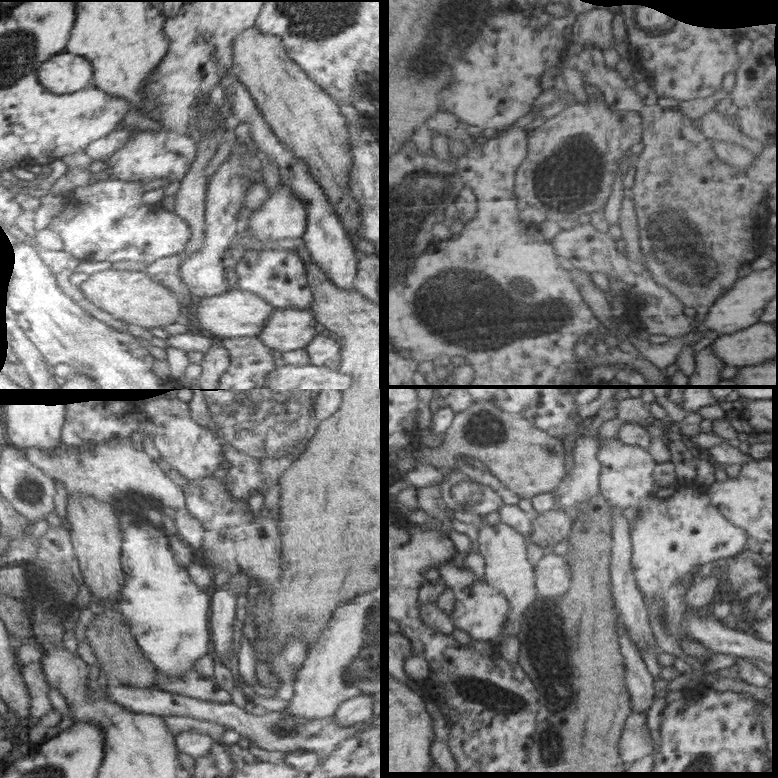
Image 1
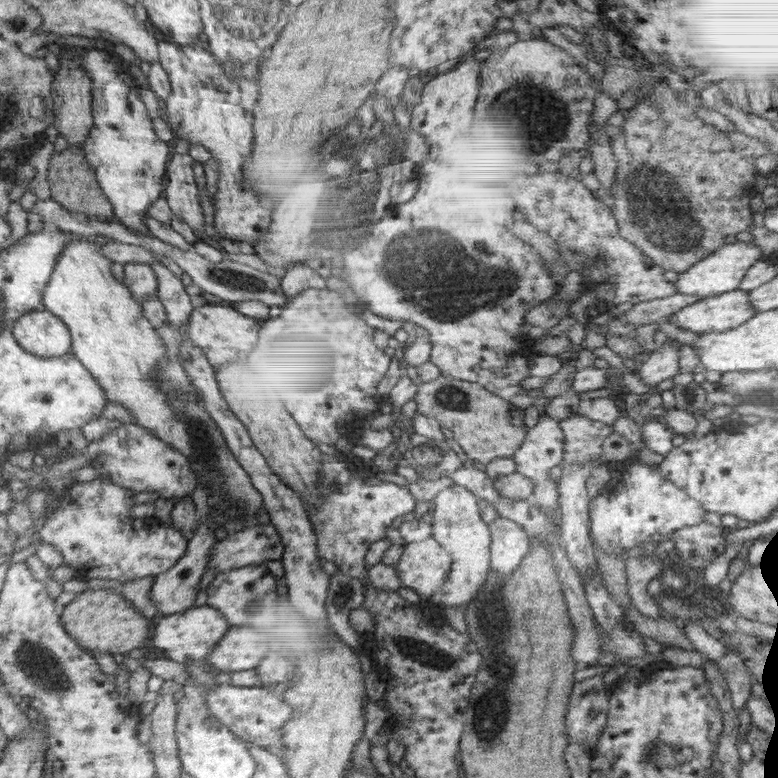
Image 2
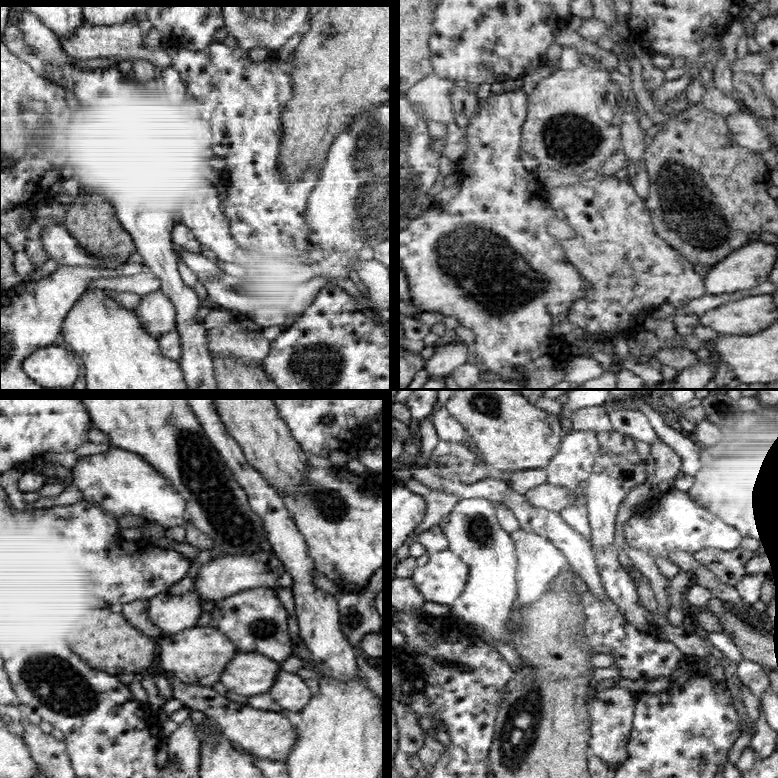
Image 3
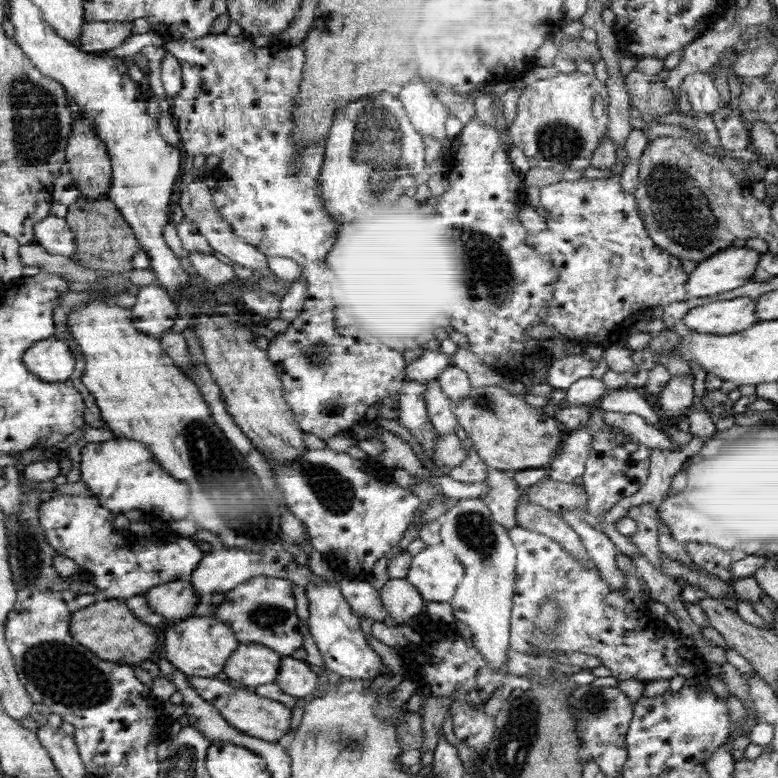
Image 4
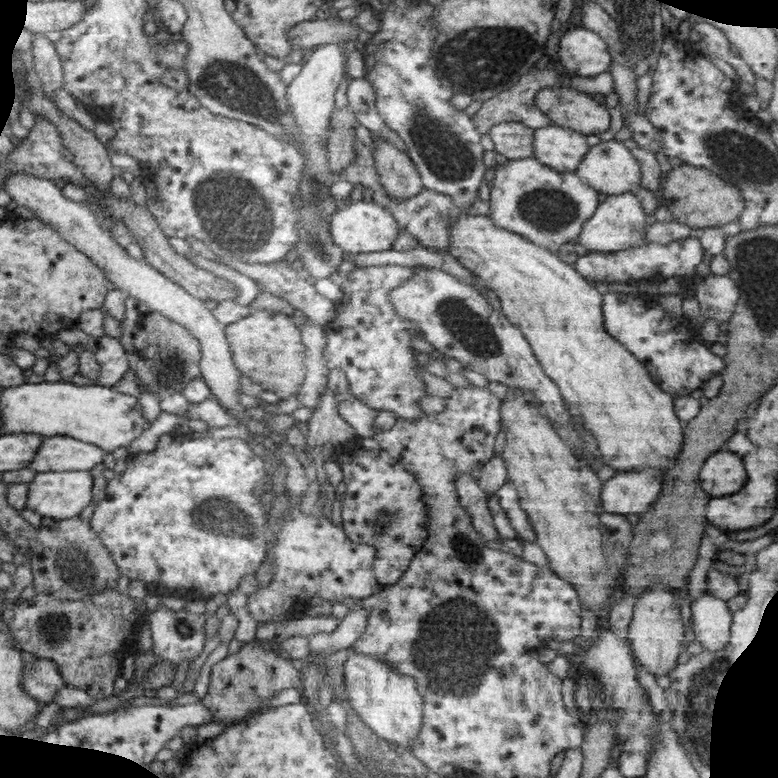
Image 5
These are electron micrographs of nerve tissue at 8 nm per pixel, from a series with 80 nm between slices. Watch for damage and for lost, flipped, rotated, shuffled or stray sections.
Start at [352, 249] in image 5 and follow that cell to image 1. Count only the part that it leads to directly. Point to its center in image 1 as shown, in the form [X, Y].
[481, 611]

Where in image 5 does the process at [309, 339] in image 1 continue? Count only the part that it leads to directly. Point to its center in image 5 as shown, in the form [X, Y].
[561, 149]

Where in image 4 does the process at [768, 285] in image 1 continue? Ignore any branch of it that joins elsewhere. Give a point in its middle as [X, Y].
[735, 267]

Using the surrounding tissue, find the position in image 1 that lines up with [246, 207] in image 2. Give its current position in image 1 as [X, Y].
[288, 643]

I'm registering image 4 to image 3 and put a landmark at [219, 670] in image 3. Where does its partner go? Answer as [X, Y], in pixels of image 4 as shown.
[227, 659]

